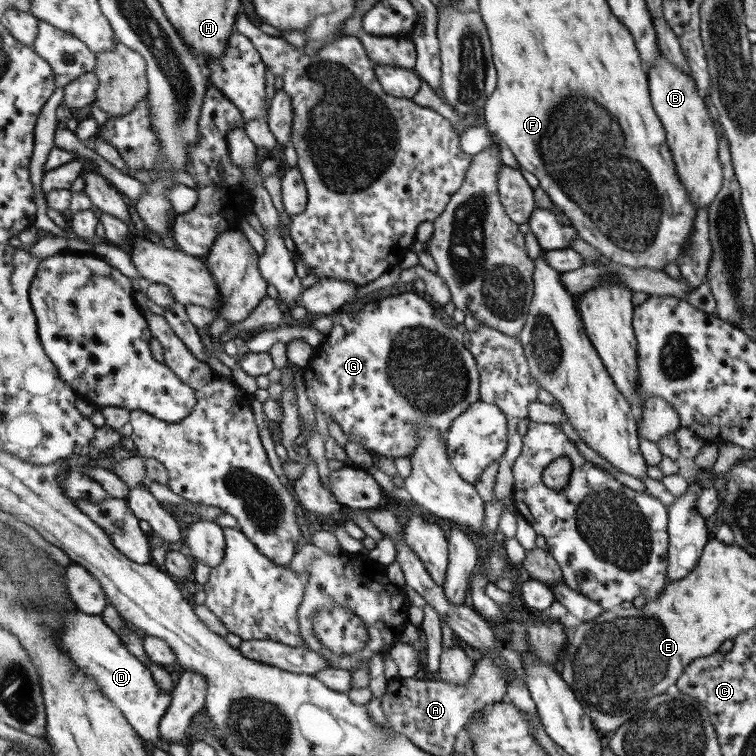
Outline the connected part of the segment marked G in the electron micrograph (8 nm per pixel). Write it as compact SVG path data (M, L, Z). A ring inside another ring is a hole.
M411 290L398 295L389 295L379 300L369 298L368 302L360 308L358 312L344 312L343 314L335 314L333 318L333 330L327 334L325 344L321 344L319 350L315 350L313 358L306 367L303 368L302 378L306 388L308 400L315 408L321 410L326 418L332 418L342 429L342 432L348 437L348 440L358 442L367 451L374 454L380 454L387 458L401 458L405 456L410 458L417 450L420 444L420 434L416 430L418 424L432 426L436 428L442 440L448 442L448 431L452 427L453 422L468 410L472 404L482 400L480 393L480 368L477 364L476 357L468 350L465 343L462 342L460 334L450 326L443 323L443 319L438 318L435 312L443 311L431 301L421 298L415 290Z

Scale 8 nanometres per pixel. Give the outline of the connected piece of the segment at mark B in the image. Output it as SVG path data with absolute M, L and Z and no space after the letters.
M663 53L655 60L653 68L647 70L652 102L656 113L667 131L667 142L670 144L678 173L690 192L689 198L699 211L708 208L721 188L721 165L717 162L717 142L713 132L712 120L703 106L703 100L697 92L696 80L687 76L679 66L671 64L669 57Z

